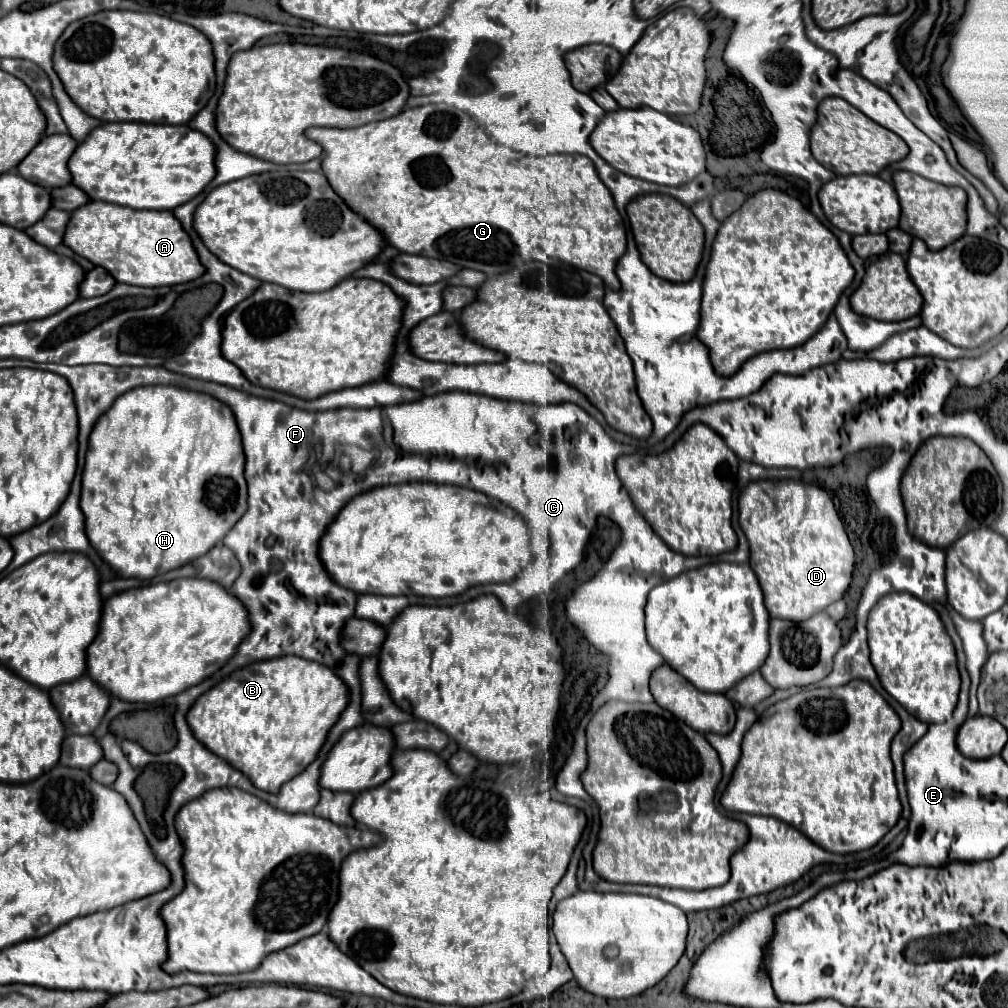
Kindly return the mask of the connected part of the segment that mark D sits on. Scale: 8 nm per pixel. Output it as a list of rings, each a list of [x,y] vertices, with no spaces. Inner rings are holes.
[[[754,480],[750,482],[746,488],[742,488],[740,496],[738,496],[738,522],[740,522],[740,528],[744,530],[746,538],[748,538],[748,546],[750,546],[750,566],[760,582],[760,588],[762,588],[762,594],[764,594],[764,604],[766,604],[766,610],[770,614],[770,618],[786,618],[786,620],[806,620],[818,612],[822,612],[830,602],[836,602],[842,598],[842,594],[846,592],[846,588],[850,586],[850,580],[852,580],[852,568],[854,568],[854,550],[852,550],[852,544],[846,536],[846,530],[834,510],[834,504],[830,500],[830,496],[814,486],[814,484],[804,484],[804,482],[796,482],[796,480]]]

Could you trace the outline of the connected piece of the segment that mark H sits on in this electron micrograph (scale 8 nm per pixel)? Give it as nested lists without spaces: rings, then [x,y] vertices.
[[[140,386],[134,388],[122,398],[116,398],[114,406],[98,418],[92,434],[90,434],[90,446],[86,452],[84,472],[82,472],[82,496],[80,496],[80,508],[86,518],[86,536],[92,544],[92,548],[100,554],[100,558],[122,578],[154,578],[158,574],[166,574],[168,570],[174,570],[178,566],[184,566],[186,562],[200,558],[212,546],[216,546],[226,532],[238,522],[238,518],[246,512],[246,480],[244,480],[244,452],[240,442],[240,432],[234,420],[234,414],[228,410],[226,404],[212,398],[210,394],[174,388],[174,386]]]

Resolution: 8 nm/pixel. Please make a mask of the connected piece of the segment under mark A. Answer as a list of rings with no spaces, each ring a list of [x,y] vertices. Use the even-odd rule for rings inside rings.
[[[92,200],[70,212],[64,244],[94,266],[108,270],[112,278],[122,284],[172,286],[190,282],[204,270],[190,246],[188,234],[168,210],[132,210]]]

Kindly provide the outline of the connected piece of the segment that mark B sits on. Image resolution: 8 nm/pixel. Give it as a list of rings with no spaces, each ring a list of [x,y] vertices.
[[[282,656],[234,670],[220,684],[196,698],[186,714],[186,720],[194,736],[208,750],[246,774],[256,788],[278,792],[284,782],[300,774],[316,758],[318,748],[322,746],[330,726],[338,720],[346,702],[346,686],[330,668],[318,662],[306,662],[304,658]]]

